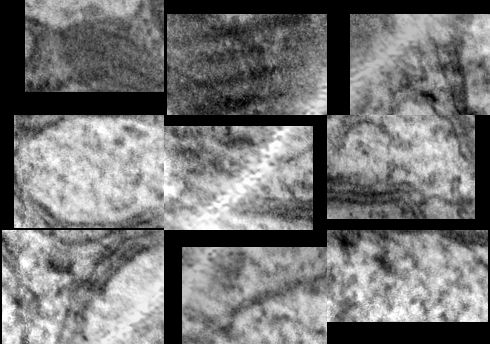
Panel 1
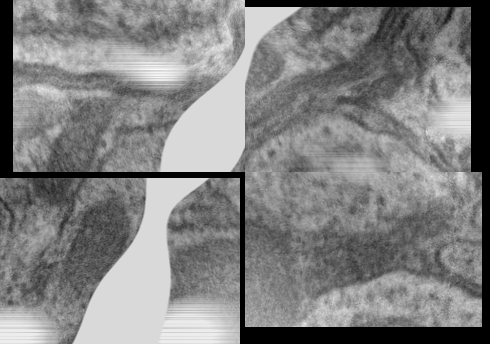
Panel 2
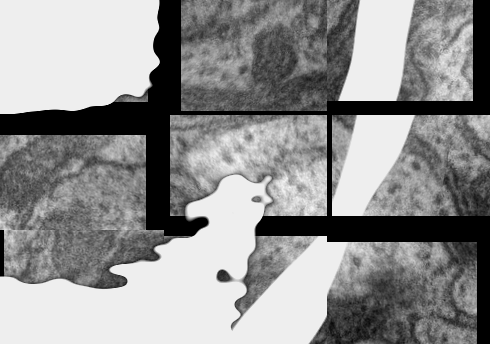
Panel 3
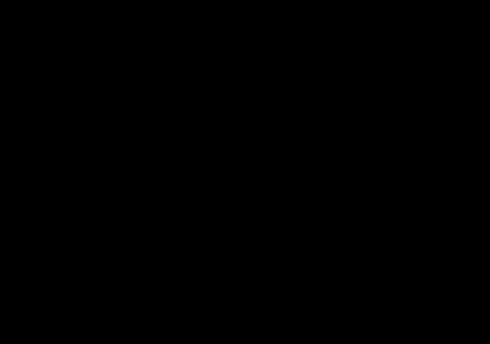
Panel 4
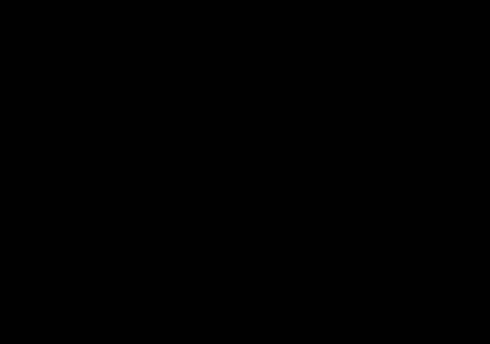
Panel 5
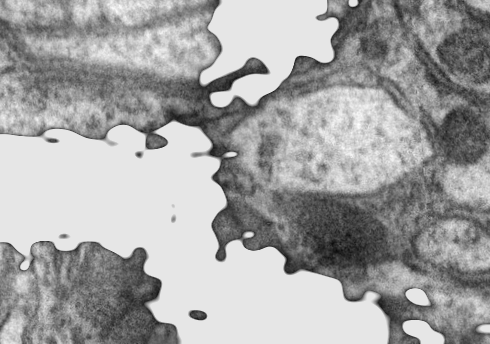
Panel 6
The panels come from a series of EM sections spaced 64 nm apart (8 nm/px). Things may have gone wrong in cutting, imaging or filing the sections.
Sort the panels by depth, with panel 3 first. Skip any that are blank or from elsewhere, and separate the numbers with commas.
3, 2, 6, 1

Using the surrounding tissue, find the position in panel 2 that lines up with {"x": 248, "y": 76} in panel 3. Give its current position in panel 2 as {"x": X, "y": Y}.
{"x": 232, "y": 57}

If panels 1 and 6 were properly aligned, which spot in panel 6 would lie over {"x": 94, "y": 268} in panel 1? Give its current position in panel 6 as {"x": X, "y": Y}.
{"x": 339, "y": 44}

